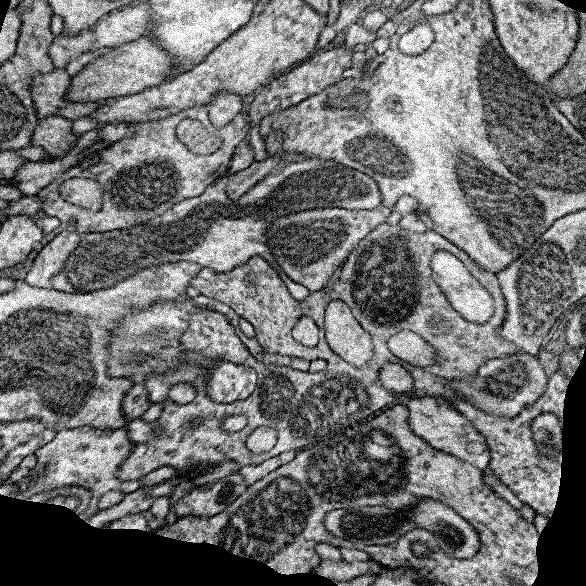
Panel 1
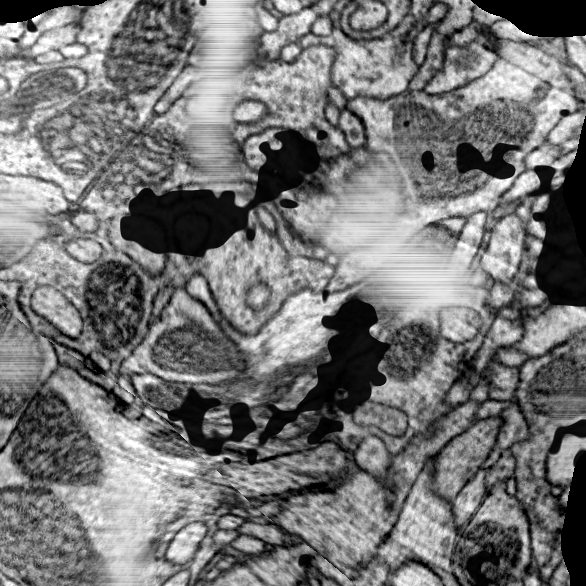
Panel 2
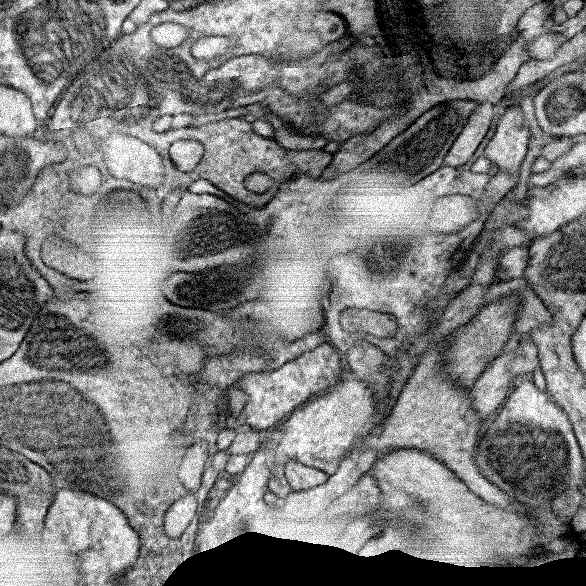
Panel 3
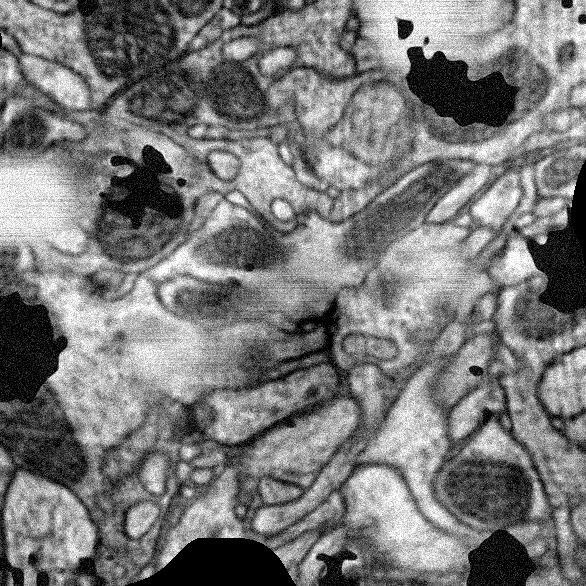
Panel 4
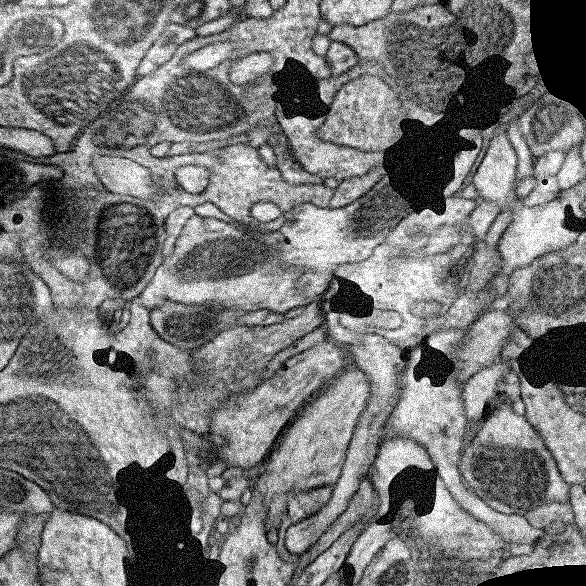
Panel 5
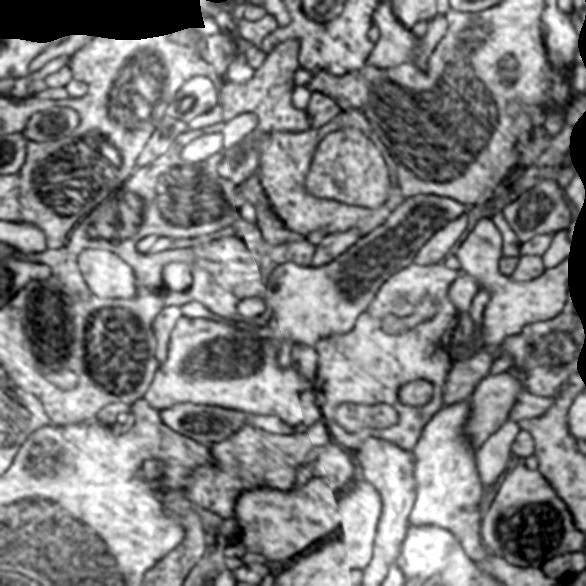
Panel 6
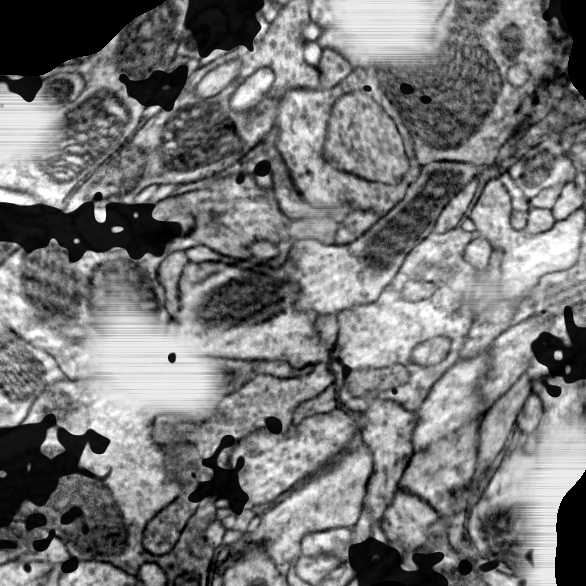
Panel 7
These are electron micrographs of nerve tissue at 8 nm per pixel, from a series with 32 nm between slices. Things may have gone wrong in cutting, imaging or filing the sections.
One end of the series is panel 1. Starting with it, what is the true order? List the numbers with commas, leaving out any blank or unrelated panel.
1, 2, 3, 4, 5, 6, 7

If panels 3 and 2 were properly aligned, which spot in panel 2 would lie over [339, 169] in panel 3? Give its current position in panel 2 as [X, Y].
[346, 280]

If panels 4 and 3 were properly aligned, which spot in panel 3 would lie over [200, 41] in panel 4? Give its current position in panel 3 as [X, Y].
[130, 26]

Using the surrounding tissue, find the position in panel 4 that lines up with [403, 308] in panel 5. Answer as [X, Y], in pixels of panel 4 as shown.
[399, 337]

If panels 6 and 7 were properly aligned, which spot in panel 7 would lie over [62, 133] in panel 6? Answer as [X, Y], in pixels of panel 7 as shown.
[67, 98]

